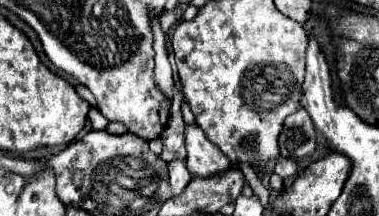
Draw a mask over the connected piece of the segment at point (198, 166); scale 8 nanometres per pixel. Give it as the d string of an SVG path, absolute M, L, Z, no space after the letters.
M196 123L186 125L186 149L186 163L194 177L206 177L228 169L228 159L218 149L214 149L214 145L206 139L204 131Z

